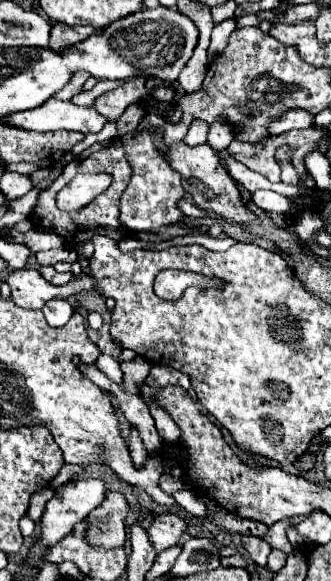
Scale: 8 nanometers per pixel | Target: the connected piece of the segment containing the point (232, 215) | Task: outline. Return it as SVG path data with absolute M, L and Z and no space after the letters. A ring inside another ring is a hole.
M182 141L172 145L172 149L166 151L172 169L176 169L182 175L182 187L190 195L192 203L198 205L200 209L212 211L218 217L224 217L226 221L240 223L240 225L250 225L258 221L258 215L242 201L242 195L238 191L236 181L230 177L228 169L222 167L220 155L210 149L210 145L198 145L198 147L188 147Z

